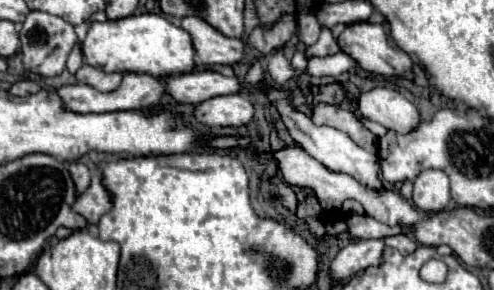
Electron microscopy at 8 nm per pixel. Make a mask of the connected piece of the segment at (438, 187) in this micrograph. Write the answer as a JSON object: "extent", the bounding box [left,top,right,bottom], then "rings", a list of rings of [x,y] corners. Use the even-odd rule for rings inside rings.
{"extent":[412,170,450,212],"rings":[[[422,170],[414,180],[412,202],[418,210],[440,212],[450,202],[450,180],[442,170]]]}

